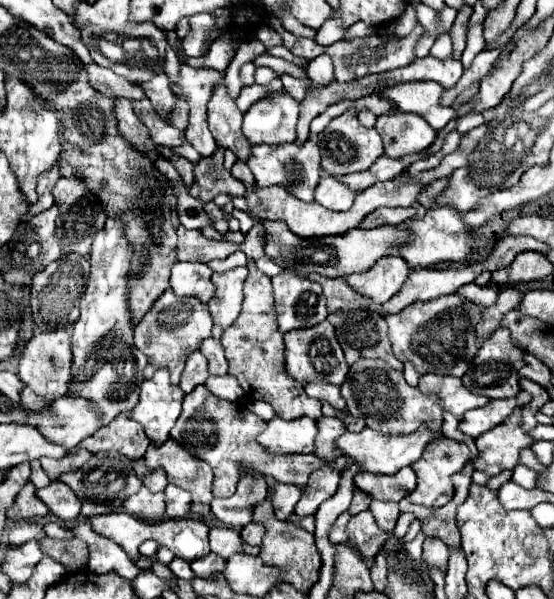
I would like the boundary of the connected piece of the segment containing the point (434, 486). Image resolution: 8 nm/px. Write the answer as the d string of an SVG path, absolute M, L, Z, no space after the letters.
M448 437L430 441L430 445L426 445L422 457L412 465L412 469L414 469L416 477L418 477L418 485L408 495L408 499L412 503L418 503L418 505L424 505L424 507L430 507L430 509L446 505L452 499L452 495L454 495L454 487L452 487L450 477L454 473L458 473L466 465L468 457L470 457L470 449L464 443L458 443L458 441L448 439Z

